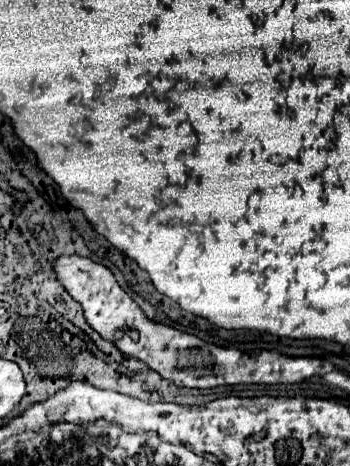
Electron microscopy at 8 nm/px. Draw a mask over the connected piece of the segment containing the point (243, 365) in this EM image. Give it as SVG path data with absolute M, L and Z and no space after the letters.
M59 256L53 262L53 270L61 286L77 300L85 310L89 326L111 340L123 354L145 362L151 370L159 372L165 380L187 388L215 388L233 384L297 384L301 380L322 377L333 370L327 360L321 358L289 358L273 350L261 350L257 354L243 354L235 348L219 348L199 340L193 334L179 332L175 328L149 320L141 308L121 290L109 268L95 264L89 258Z

